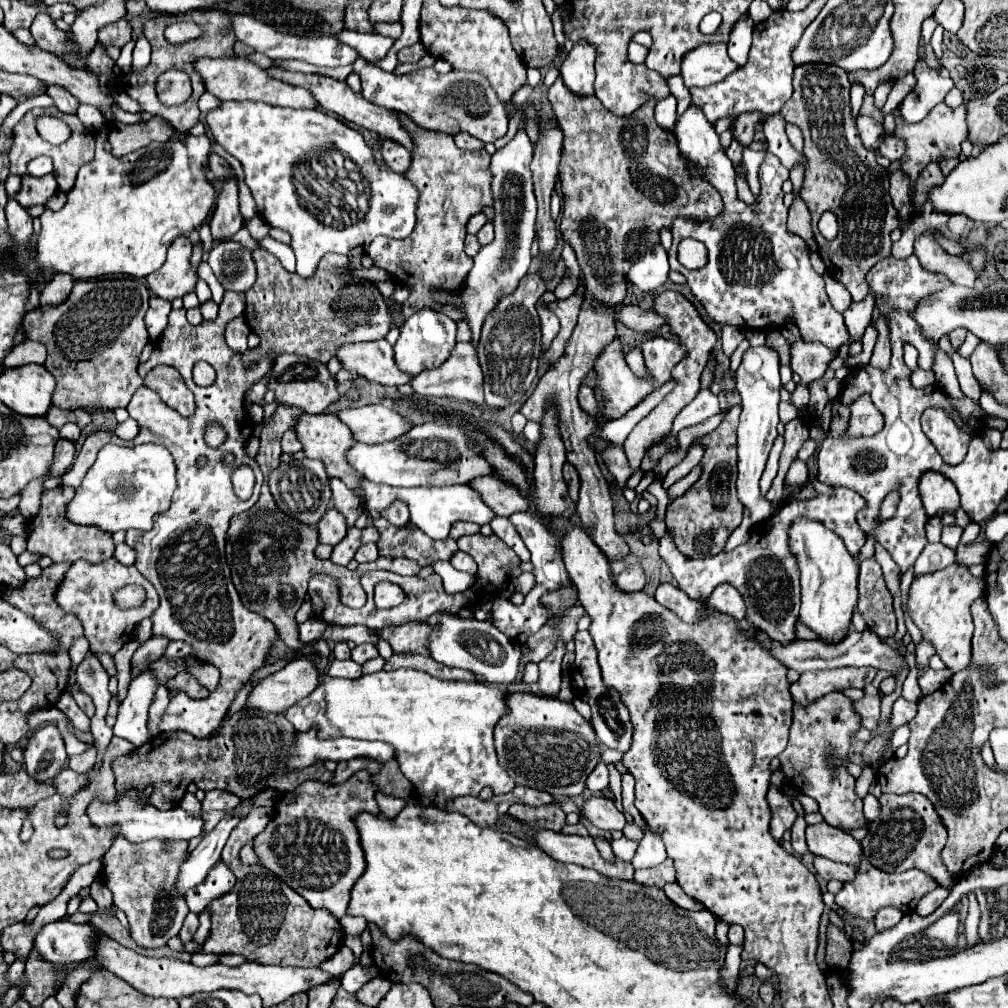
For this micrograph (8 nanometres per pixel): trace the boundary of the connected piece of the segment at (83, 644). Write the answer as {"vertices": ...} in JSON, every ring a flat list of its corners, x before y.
{"vertices":[[84,636,76,638,73,641,71,650,69,652,69,655,72,661,72,667,71,667,71,672,69,676,68,687,71,686,73,682,75,682,75,670,79,662,81,662,81,660,83,660,86,654,90,651,89,649,90,649,89,643]]}

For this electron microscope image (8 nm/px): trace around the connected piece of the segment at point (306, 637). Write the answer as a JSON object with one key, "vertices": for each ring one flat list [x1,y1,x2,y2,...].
{"vertices":[[311,618,311,620,303,622,303,624,299,624,299,638,301,638,303,642,317,640,317,638,325,632,325,628,327,628,327,624,323,624,323,620]]}

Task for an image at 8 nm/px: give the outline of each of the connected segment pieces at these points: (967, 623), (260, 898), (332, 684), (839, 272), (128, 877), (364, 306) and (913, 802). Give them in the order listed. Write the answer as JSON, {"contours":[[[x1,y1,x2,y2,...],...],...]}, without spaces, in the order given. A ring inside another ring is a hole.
{"contours":[[[951,564,943,572,921,574,913,580,907,594,907,614,921,630,923,638,933,644,941,660,953,670,959,672,971,662,971,636,973,636,973,618,971,604,983,594,985,580,971,576,971,572,961,564]],[[223,850,223,862,235,872,237,884,233,892,215,898,211,906,213,926,211,934,199,952,213,952,213,954,243,954,251,962,259,964,279,964,279,966,319,966,323,960,333,956,343,944,343,930,335,916,325,910,313,910,307,900,303,900,295,890,283,884,277,876,267,872,263,866,241,866,239,850]],[[399,668,395,672,375,672,363,674,355,680,332,678,321,674,321,682,313,694,291,706,285,716,297,730,315,728,319,738,339,738,349,736,357,740,381,740,395,746,399,768,407,780,413,782,417,794,427,798,431,794,445,794,445,798,455,796,479,796,485,786,493,788,493,794,507,794,515,788,515,782,499,766,493,746,493,726,505,714,505,694,503,686,483,684,483,682,453,682,437,680,427,672]],[[801,64,795,68,793,88,793,96,781,112,787,122,801,128,805,140,807,170,801,198,813,216,811,224,821,258,829,264,833,278,851,292,853,302,859,302,869,292,865,274,881,256,891,254,893,242,889,234,899,226,899,212,889,196,889,174,877,164,879,152,865,148,861,142,857,122,851,116,849,72,833,64],[825,210,837,214,839,234,835,240,841,240,841,244,825,244,825,238,817,230,817,220]],[[117,838,103,856,105,868,101,880,113,892,113,904,127,914,129,932,137,946,163,948,169,938,179,934,189,908,185,898,175,892,175,878,185,858,187,842,183,840,175,840,171,846,165,846,163,840,133,844,125,838]],[[265,248,253,250,253,260,257,264,257,280,245,292,245,322,259,334,261,344,257,350,245,354,245,362,253,362,269,352,287,352,327,364,341,344,381,340,393,326,393,308,375,282,353,276,349,256,327,254,311,278,287,272]],[[915,792,903,796,881,796,879,800,881,816,869,824,869,834,861,842,865,858,885,872,907,872,911,868,923,870,933,876,939,886,953,888,955,880,951,880,951,874,941,862,941,850,947,842,947,828,943,828,943,820,939,820,931,800]]]}

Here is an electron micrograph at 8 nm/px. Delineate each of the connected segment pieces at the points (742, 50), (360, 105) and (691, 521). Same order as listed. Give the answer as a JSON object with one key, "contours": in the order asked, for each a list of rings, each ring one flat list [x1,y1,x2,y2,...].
{"contours":[[[743,14,737,18,737,22,733,24,731,28,731,34,729,34,729,58,743,66,747,64,747,56,749,56,749,48,751,48,751,32,753,32,753,20,749,14]],[[305,74,307,82,303,84,311,94,313,98,317,100,317,104,321,106,321,110,329,110,329,112,335,112,337,116,341,116,343,120,347,122,355,122,367,130,373,130,385,138,391,138,391,140,397,140,399,144,403,144,407,150,411,150,411,138,409,134,399,126,399,120,397,120,397,112,393,110,387,110,387,108,381,108,381,106,375,106,371,104,369,100,365,100,361,94,355,94,347,82,341,82,341,80,335,80,335,78,329,78,329,76,317,76,317,74]],[[741,405,727,410,719,428,711,434,695,438,695,444,705,448,703,460,699,462,703,472,701,478,675,502,667,508,667,526,675,534,675,544,679,552,687,558,707,558,715,556,723,550,729,534,741,524,745,506,739,504,739,496,735,492,735,464,737,464,737,428]]]}

